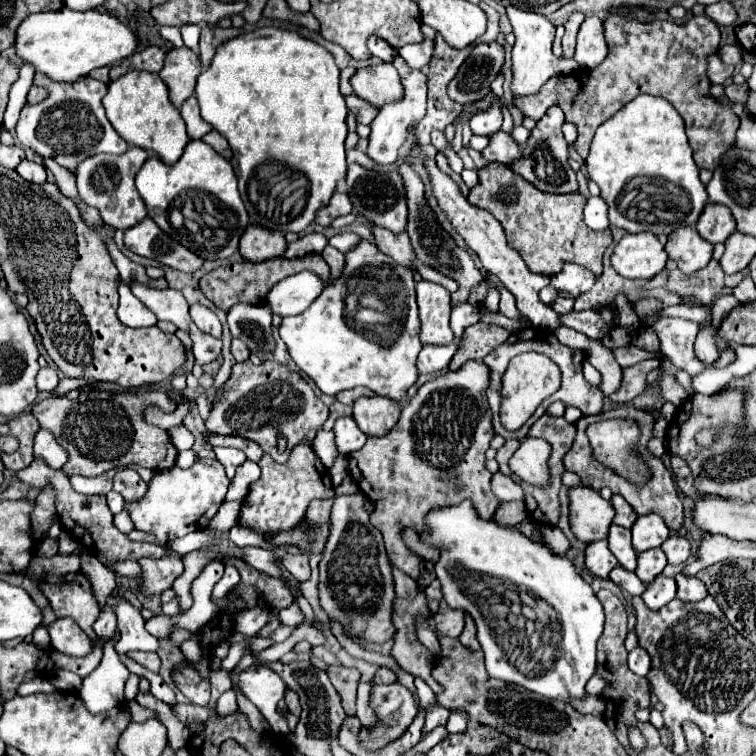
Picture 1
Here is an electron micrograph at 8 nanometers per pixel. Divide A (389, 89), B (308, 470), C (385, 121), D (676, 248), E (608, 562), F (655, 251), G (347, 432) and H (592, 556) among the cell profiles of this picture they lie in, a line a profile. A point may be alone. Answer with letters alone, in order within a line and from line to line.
A
B
C
D
E H
F
G

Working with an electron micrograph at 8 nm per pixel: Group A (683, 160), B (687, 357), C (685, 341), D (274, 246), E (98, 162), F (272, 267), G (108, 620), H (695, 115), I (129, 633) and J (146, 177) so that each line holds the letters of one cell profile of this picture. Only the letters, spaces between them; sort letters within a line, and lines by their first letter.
A
B C
D
E
F
G
H
I
J

